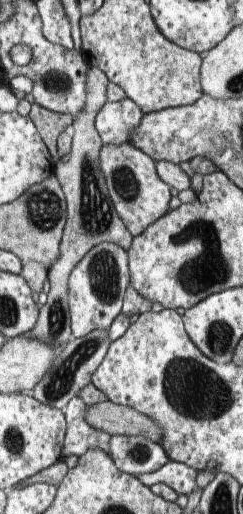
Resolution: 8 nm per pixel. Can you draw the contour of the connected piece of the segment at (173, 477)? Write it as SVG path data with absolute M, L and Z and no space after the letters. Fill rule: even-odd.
M170 460L160 470L138 475L137 478L149 488L157 483L168 485L177 494L189 496L196 489L197 471L185 463Z

